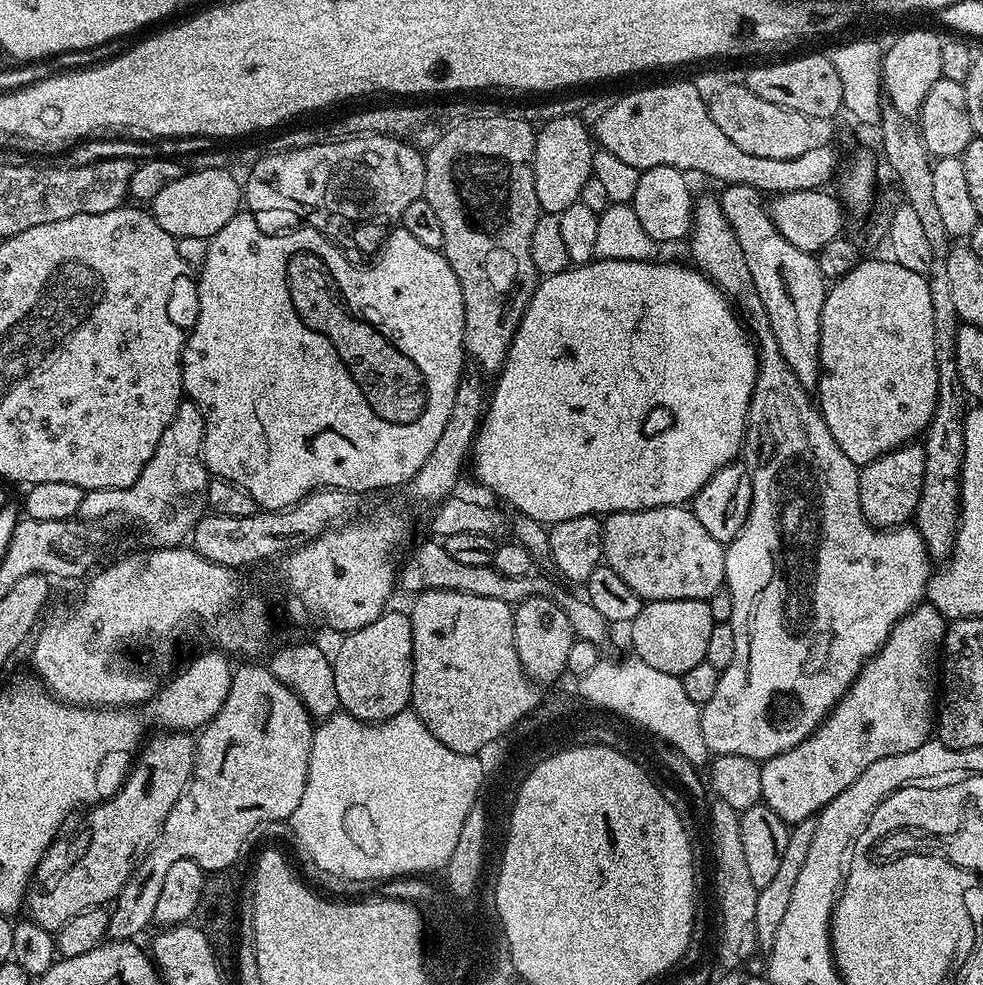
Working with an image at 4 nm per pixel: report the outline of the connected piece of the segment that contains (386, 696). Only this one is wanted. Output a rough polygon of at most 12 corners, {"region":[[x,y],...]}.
{"region":[[385,611],[331,657],[340,708],[412,703],[412,622]]}

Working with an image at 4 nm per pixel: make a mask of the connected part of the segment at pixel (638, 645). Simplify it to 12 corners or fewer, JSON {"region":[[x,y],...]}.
{"region":[[649,600],[634,656],[682,677],[706,660],[706,600]]}

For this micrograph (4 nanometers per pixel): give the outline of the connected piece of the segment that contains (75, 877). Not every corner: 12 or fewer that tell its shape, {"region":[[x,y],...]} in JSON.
{"region":[[164,730],[124,784],[52,841],[26,916],[53,934],[108,906],[192,778]]}

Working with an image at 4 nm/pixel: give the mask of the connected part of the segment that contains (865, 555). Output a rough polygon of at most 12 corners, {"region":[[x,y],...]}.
{"region":[[734,226],[686,245],[758,353],[727,545],[734,658],[709,753],[763,762],[828,717],[925,599],[915,527],[782,358]]}

